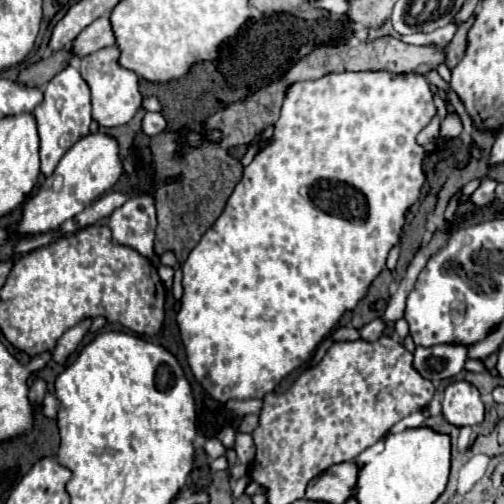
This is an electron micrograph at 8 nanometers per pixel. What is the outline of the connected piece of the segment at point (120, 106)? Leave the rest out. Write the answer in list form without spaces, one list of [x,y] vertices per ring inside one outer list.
[[[108,46],[94,54],[80,58],[80,74],[92,90],[92,118],[102,128],[122,126],[134,118],[142,104],[142,94],[138,90],[138,76],[132,70],[118,66],[118,48]]]

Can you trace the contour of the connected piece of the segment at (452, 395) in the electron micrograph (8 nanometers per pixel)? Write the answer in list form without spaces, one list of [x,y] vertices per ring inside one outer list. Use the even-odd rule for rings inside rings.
[[[466,380],[452,382],[444,390],[442,414],[454,426],[474,426],[484,418],[484,404],[480,392]]]

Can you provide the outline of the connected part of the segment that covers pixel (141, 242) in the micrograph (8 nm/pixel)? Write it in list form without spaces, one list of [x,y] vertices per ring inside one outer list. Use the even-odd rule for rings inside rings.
[[[144,194],[128,200],[112,212],[108,228],[112,230],[112,240],[116,244],[128,246],[140,256],[150,258],[154,254],[152,242],[156,228],[154,198],[150,194]]]

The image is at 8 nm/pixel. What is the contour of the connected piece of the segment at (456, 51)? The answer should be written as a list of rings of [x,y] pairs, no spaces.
[[[468,18],[464,24],[458,26],[452,42],[448,44],[448,48],[446,48],[446,52],[444,52],[444,54],[446,54],[446,66],[448,66],[450,70],[462,60],[462,54],[464,54],[464,50],[466,50],[466,32],[470,30],[472,20],[474,20],[474,18]]]

